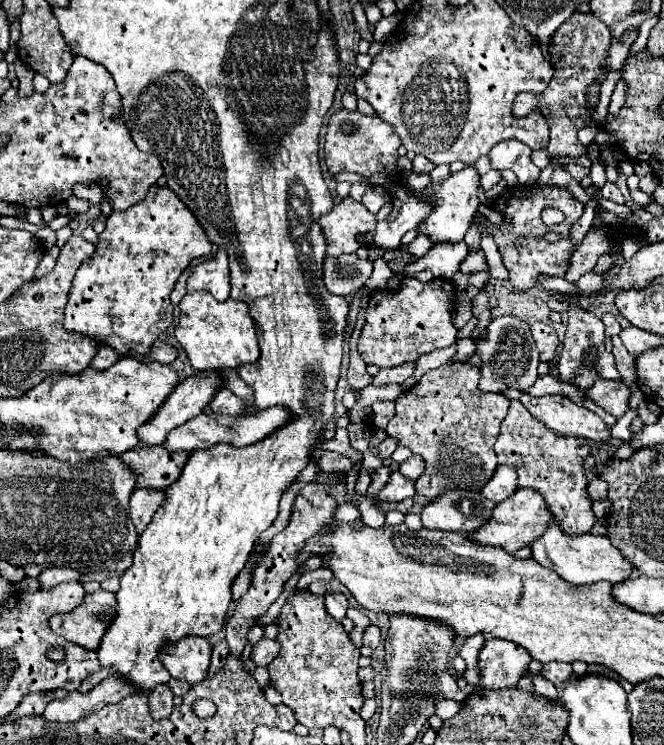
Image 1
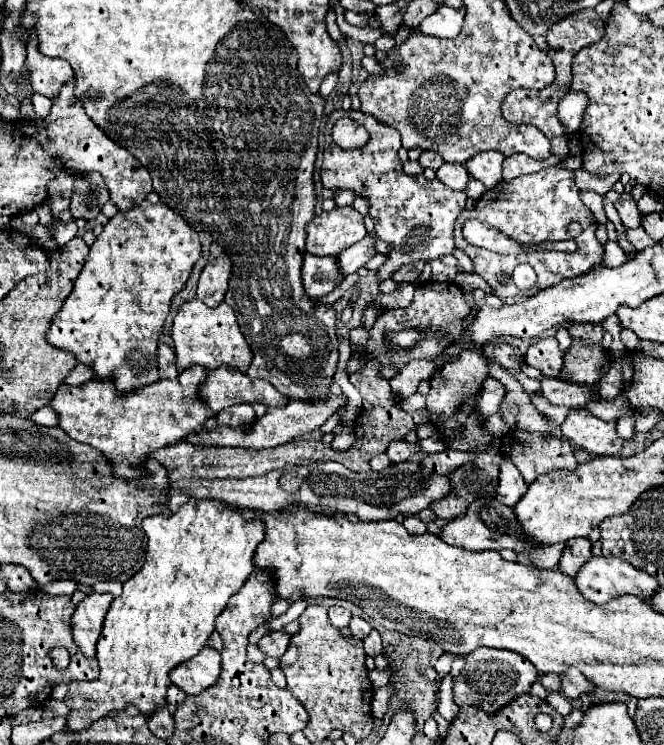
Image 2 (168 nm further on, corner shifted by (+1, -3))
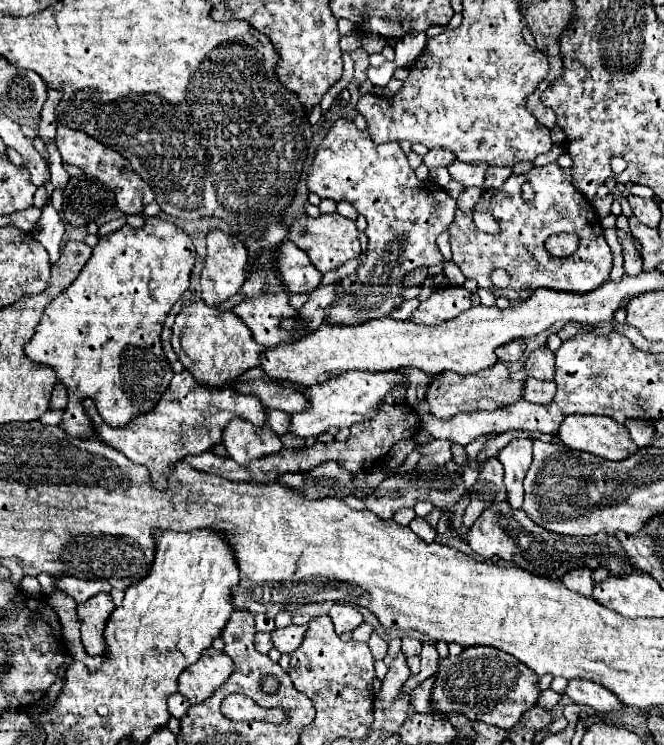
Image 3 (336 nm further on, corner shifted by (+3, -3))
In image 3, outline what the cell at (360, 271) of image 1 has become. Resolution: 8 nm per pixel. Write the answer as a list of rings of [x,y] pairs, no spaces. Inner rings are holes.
[[[284,242],[278,254],[278,270],[286,288],[292,294],[310,294],[320,282],[322,274],[308,262],[308,256],[292,242]]]

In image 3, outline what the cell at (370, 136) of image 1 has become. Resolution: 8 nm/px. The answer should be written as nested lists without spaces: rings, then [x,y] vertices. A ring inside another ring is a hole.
[[[344,116],[338,118],[316,150],[314,164],[310,166],[310,172],[308,172],[308,190],[318,194],[320,198],[332,198],[336,202],[348,200],[368,220],[368,228],[364,232],[368,236],[368,252],[366,252],[366,256],[362,256],[362,262],[358,268],[358,280],[352,284],[350,296],[344,296],[340,302],[336,302],[330,308],[328,320],[332,324],[350,326],[350,324],[362,324],[372,318],[390,316],[390,312],[396,306],[400,306],[400,302],[404,300],[400,296],[404,274],[418,266],[434,266],[434,264],[442,262],[442,254],[438,250],[436,238],[452,222],[452,218],[458,210],[456,200],[450,198],[448,192],[444,188],[436,186],[434,182],[430,182],[430,180],[420,182],[414,176],[414,170],[408,166],[406,154],[400,150],[400,146],[396,142],[374,144],[372,138],[368,136],[368,132],[358,130],[352,120],[348,120]]]

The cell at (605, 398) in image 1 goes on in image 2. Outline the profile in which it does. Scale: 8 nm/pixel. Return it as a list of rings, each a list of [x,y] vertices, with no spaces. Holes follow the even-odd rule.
[[[542,378],[540,380],[542,384],[542,394],[548,402],[552,404],[558,404],[558,406],[568,406],[568,408],[580,408],[584,406],[586,402],[592,400],[590,396],[590,390],[584,388],[584,386],[578,386],[578,384],[568,384],[568,382],[562,382],[560,378]]]

